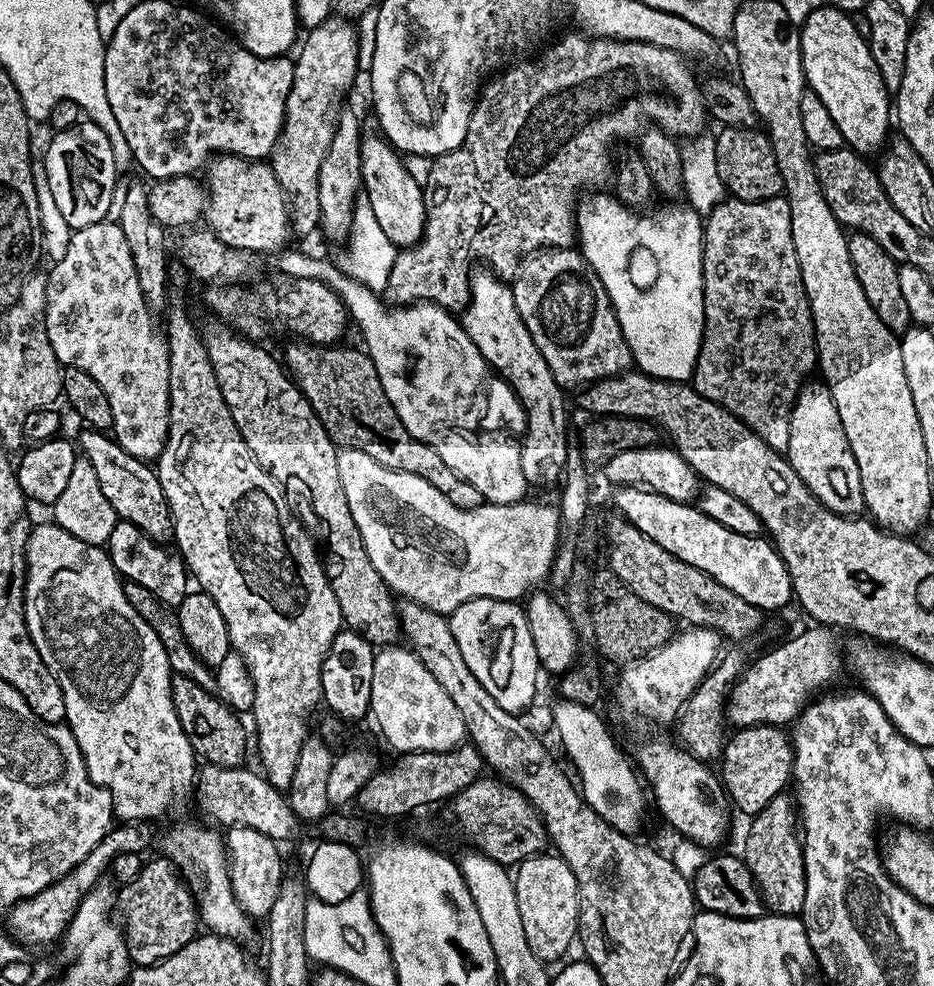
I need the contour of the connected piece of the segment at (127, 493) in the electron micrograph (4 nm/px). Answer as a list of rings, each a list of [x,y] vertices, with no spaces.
[[[100,430],[85,431],[83,459],[90,462],[98,476],[98,486],[120,520],[138,526],[151,540],[164,542],[172,536],[172,515],[155,471],[145,461],[126,454],[111,435]]]

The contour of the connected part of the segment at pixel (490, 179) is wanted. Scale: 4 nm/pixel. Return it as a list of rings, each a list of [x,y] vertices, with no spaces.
[[[588,34],[579,35],[564,36],[557,44],[549,43],[539,53],[541,56],[537,60],[532,60],[533,58],[521,59],[519,62],[505,67],[499,74],[493,75],[483,85],[482,91],[472,109],[472,117],[470,118],[470,126],[466,130],[466,138],[454,150],[450,150],[444,156],[435,157],[432,160],[432,173],[427,178],[427,183],[429,185],[432,184],[432,192],[430,188],[431,203],[428,204],[428,217],[424,223],[424,233],[417,244],[397,251],[394,258],[394,266],[390,266],[390,278],[386,282],[382,293],[383,299],[389,305],[407,306],[417,302],[431,302],[437,304],[440,308],[449,310],[463,310],[467,308],[470,299],[472,260],[485,260],[488,263],[485,265],[495,272],[497,276],[512,278],[515,276],[520,264],[525,260],[526,254],[535,253],[541,249],[571,249],[573,247],[574,241],[578,236],[574,215],[578,207],[576,191],[579,188],[593,187],[592,189],[595,189],[597,186],[600,186],[595,186],[595,184],[602,183],[607,176],[609,179],[610,161],[614,156],[612,143],[615,140],[628,142],[626,140],[630,139],[631,136],[632,139],[639,137],[640,133],[653,122],[655,127],[677,138],[683,138],[683,136],[695,138],[705,131],[704,116],[706,120],[706,105],[704,93],[698,80],[696,84],[695,74],[688,69],[689,61],[681,56],[679,52],[659,48],[653,44],[643,44],[637,40],[606,40],[593,38]]]

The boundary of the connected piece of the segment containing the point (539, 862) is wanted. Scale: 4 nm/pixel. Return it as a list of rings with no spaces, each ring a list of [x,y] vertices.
[[[541,854],[524,860],[514,872],[516,893],[518,894],[518,910],[522,913],[522,926],[526,930],[526,942],[530,942],[530,950],[538,954],[545,962],[556,960],[567,950],[578,936],[580,923],[580,883],[574,876],[574,870],[559,854]]]

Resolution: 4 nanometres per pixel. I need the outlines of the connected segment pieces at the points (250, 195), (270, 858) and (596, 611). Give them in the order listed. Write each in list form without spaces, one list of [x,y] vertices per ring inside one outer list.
[[[220,154],[207,165],[207,172],[206,192],[210,197],[210,206],[205,207],[203,215],[203,219],[208,220],[207,231],[215,234],[226,246],[238,248],[245,254],[251,254],[251,252],[271,254],[280,251],[289,243],[290,209],[271,163],[264,160],[247,160],[241,156]]]
[[[234,825],[226,832],[226,851],[228,866],[232,878],[232,889],[238,902],[244,907],[244,913],[253,918],[267,918],[278,898],[286,869],[280,857],[281,845],[266,834],[259,833],[246,825]]]
[[[601,566],[592,576],[590,585],[591,604],[591,635],[596,636],[596,644],[600,652],[608,660],[613,660],[619,666],[627,666],[632,661],[650,654],[655,648],[661,648],[674,635],[673,617],[667,612],[658,610],[658,606],[650,606],[634,590],[630,590],[614,574],[611,568]]]

